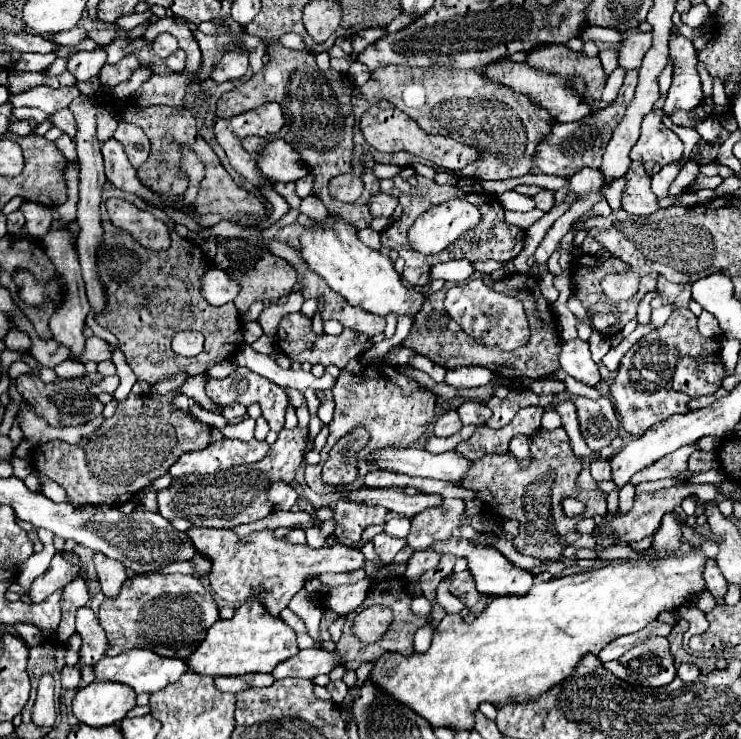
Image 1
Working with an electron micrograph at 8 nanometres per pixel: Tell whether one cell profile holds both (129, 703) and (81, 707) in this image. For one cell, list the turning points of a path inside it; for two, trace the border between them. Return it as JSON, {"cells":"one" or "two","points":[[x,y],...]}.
{"cells":"one","points":[[96,700]]}

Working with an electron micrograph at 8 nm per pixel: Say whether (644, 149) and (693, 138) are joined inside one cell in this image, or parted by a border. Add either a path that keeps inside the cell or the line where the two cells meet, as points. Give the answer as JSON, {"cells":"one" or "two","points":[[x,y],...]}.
{"cells":"two","points":[[664,114],[663,123],[680,138],[681,146],[684,150],[683,159]]}

